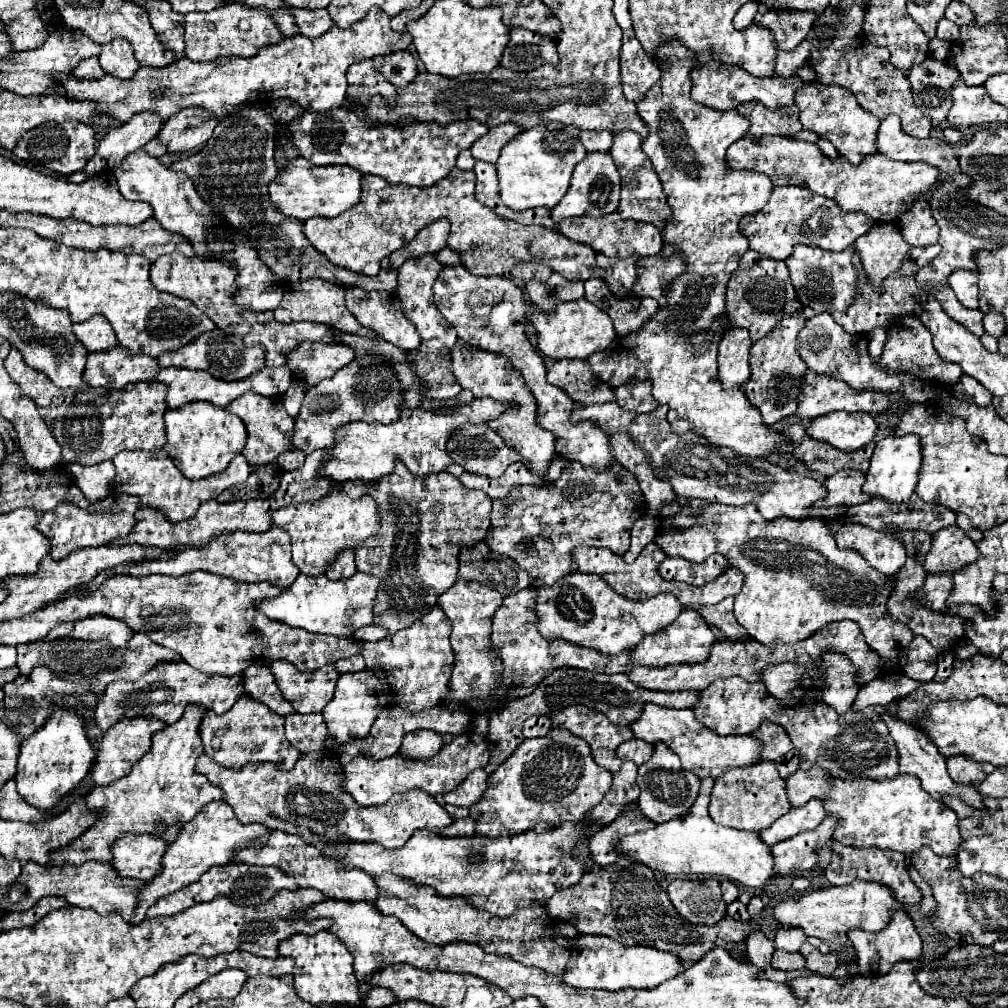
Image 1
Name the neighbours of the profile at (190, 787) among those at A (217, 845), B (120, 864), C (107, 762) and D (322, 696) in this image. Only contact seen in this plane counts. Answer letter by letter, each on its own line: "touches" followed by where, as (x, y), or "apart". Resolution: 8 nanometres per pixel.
A: touches (199, 809)
B: touches (121, 835)
C: touches (136, 762)
D: apart

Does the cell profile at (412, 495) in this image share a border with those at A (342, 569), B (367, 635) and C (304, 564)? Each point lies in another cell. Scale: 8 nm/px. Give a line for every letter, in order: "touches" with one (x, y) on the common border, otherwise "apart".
A: touches (354, 560)
B: touches (382, 627)
C: touches (375, 510)

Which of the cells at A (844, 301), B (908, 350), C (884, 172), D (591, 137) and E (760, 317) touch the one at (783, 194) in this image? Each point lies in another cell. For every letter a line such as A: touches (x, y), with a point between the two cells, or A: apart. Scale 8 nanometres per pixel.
A: touches (816, 247)
B: apart
C: touches (829, 198)
D: apart
E: touches (765, 255)

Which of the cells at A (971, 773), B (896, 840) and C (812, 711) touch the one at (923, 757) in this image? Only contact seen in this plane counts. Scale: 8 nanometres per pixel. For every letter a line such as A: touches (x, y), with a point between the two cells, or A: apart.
A: touches (954, 780)
B: touches (921, 787)
C: touches (892, 737)

